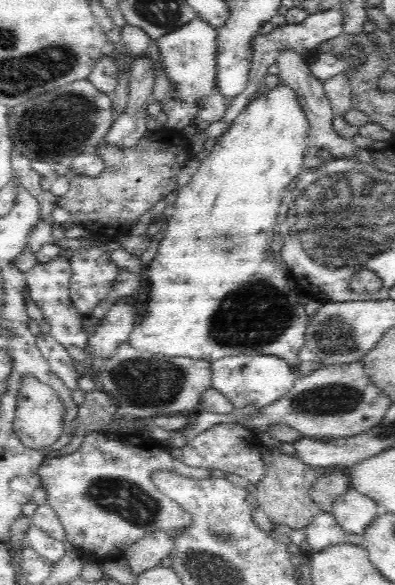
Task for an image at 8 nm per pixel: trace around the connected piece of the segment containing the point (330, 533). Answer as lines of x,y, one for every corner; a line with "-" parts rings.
321,511
304,527
307,543
314,553
345,541
346,531
336,522
332,512

